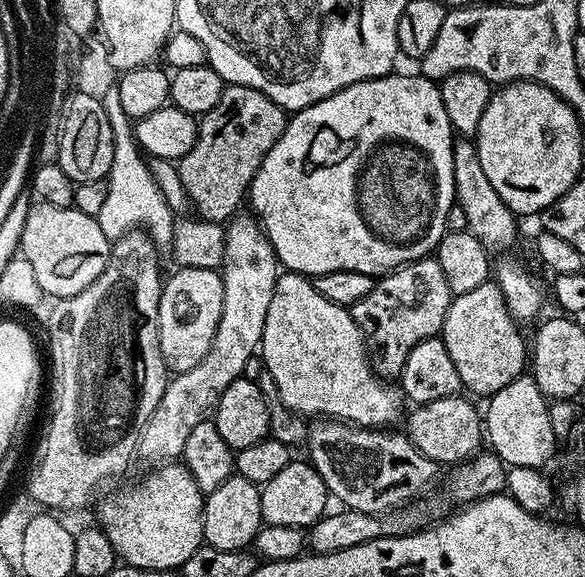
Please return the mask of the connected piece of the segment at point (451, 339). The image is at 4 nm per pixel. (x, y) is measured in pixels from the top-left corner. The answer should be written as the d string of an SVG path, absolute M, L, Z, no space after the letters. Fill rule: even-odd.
M495 282L452 297L452 305L446 310L442 339L446 350L450 350L450 359L458 370L458 378L462 378L464 388L473 397L489 398L525 375L526 344L524 348L524 336L516 328L519 328L517 321L508 313L502 290Z

